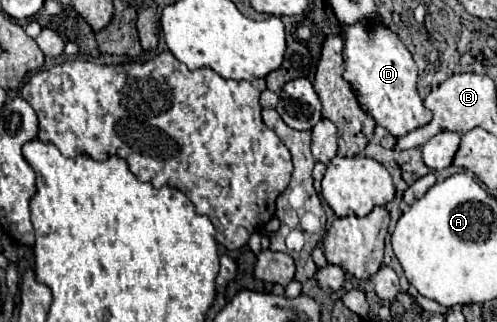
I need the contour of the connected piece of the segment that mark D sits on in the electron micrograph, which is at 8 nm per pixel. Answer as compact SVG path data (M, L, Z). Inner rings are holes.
M360 24L344 26L344 34L346 34L344 78L354 86L362 108L368 110L368 114L374 116L374 120L380 126L384 126L396 138L402 138L408 132L412 132L420 126L426 126L432 120L432 114L430 114L428 108L424 108L422 98L418 96L418 90L416 90L418 68L416 68L416 62L412 60L412 54L406 50L406 46L400 42L400 38L392 30L388 30L384 24L378 24L378 26L372 26L372 28L366 28L366 26L360 26Z

